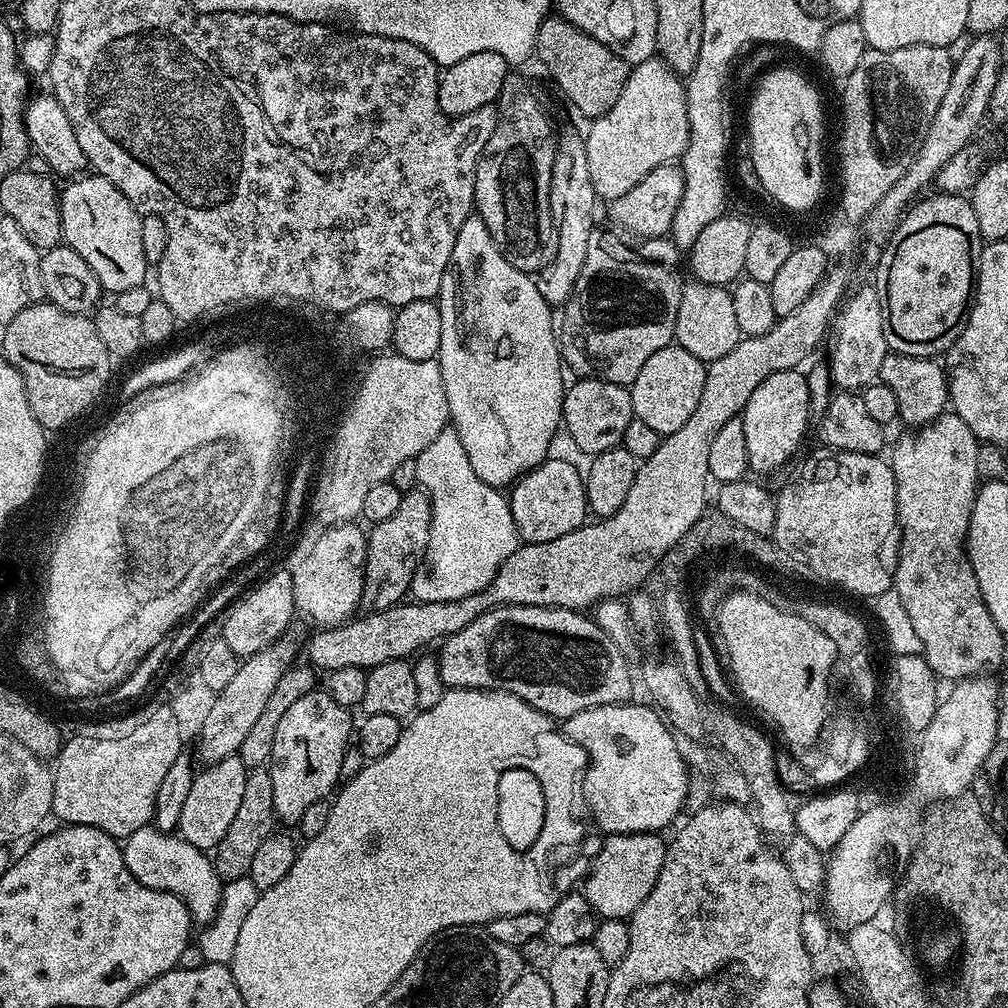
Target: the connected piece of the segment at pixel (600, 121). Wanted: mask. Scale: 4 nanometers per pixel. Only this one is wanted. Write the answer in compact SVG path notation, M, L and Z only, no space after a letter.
M653 58L642 62L641 64L635 65L629 71L628 81L626 86L622 90L622 94L618 94L618 102L614 102L614 106L610 106L610 110L606 110L606 114L595 117L591 121L592 124L586 131L584 136L584 145L586 146L586 166L590 166L590 182L594 182L594 190L596 191L597 197L601 201L611 202L622 198L622 194L626 194L627 191L632 190L634 186L638 186L638 182L642 178L646 178L646 174L650 174L650 170L654 170L658 166L663 164L671 164L679 161L683 157L686 146L688 145L688 103L686 102L686 94L684 93L686 84L683 79L673 70L665 60L659 58Z

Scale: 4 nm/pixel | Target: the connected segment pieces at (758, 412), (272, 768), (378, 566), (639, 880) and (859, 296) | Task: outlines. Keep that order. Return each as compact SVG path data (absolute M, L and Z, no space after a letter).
M800 370L770 374L770 378L766 378L754 394L750 394L742 419L746 430L748 467L753 473L772 472L799 450L808 432L809 406L808 377Z
M317 690L310 694L302 694L286 714L282 714L282 722L278 722L278 730L274 733L274 750L272 759L267 765L270 782L274 784L274 810L277 821L292 820L299 822L302 813L314 802L329 799L337 791L341 783L340 771L342 758L349 752L348 739L354 736L353 713L349 709L338 706L334 698L328 696L327 691Z
M423 490L403 493L396 513L386 522L371 525L367 533L364 560L364 592L362 604L368 612L381 608L392 608L409 595L412 579L424 558L424 551L430 538L432 503Z
M626 832L605 839L608 841L597 850L592 864L590 860L590 871L582 880L584 896L597 917L627 921L642 906L646 894L654 890L654 882L658 882L666 858L666 840L662 837L654 832Z
M875 287L860 288L852 298L850 296L847 299L842 313L835 321L834 332L835 328L836 341L832 344L830 359L832 383L840 390L863 390L879 377L882 358L886 358L890 351L886 334L882 330L882 306Z

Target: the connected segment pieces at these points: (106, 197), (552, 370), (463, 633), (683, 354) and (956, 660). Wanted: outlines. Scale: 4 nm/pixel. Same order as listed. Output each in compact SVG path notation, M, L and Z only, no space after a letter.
M84 174L79 178L72 178L63 185L60 192L60 217L62 218L62 240L67 247L80 255L82 262L94 270L101 289L105 293L117 294L146 284L150 276L150 265L146 262L146 253L142 251L141 213L126 199L115 186L106 178L95 174Z
M470 218L462 222L462 230L458 230L454 254L450 254L450 262L442 274L438 307L438 363L451 427L456 429L466 448L466 458L470 460L470 466L474 466L474 474L491 488L507 489L524 473L549 459L548 447L556 436L556 428L558 432L562 424L566 379L553 305L538 294L536 281L529 273L506 262L484 223L478 218Z
M517 604L489 608L487 612L474 618L474 622L470 622L470 626L462 626L462 630L447 637L439 645L439 648L436 665L440 671L442 682L448 688L483 688L494 692L509 692L510 695L517 696L519 700L525 700L527 704L534 706L534 710L541 712L544 717L552 719L553 716L557 722L568 720L574 714L578 714L578 710L606 706L607 704L626 704L633 699L632 672L628 669L628 660L624 657L625 653L598 627L591 615L574 608L543 608L542 606L518 606Z
M673 342L658 350L642 366L638 378L630 385L632 394L632 415L646 422L650 430L669 436L674 430L686 426L686 418L694 414L698 398L702 398L702 386L706 386L705 361L694 358L690 350Z
M951 410L909 432L912 433L902 437L890 455L896 483L896 517L900 523L900 557L896 563L894 590L898 598L902 598L902 606L906 606L906 614L910 614L910 626L914 626L914 634L918 634L928 665L941 681L959 682L988 670L997 660L1002 643L966 551L970 518L982 483L978 474L981 441Z

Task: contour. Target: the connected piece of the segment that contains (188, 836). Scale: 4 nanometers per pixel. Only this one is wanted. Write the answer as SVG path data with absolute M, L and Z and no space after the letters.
M236 754L202 768L204 769L201 772L199 769L193 775L186 806L182 806L178 835L186 842L190 842L190 846L211 853L222 842L222 838L226 838L226 830L230 830L230 822L234 822L234 817L238 814L238 806L242 806L250 769Z

